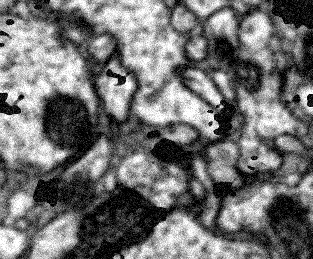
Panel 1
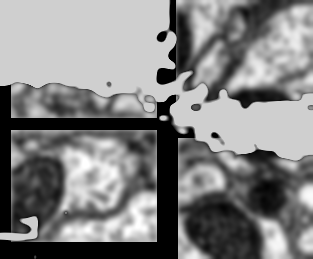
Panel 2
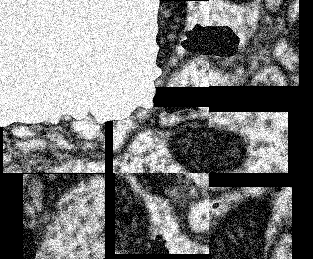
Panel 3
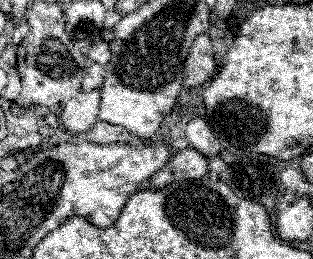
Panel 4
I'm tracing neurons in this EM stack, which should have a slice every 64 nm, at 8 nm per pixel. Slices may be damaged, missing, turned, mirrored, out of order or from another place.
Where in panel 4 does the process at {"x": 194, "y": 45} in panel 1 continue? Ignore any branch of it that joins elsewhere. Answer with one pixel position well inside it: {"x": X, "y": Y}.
{"x": 100, "y": 52}

